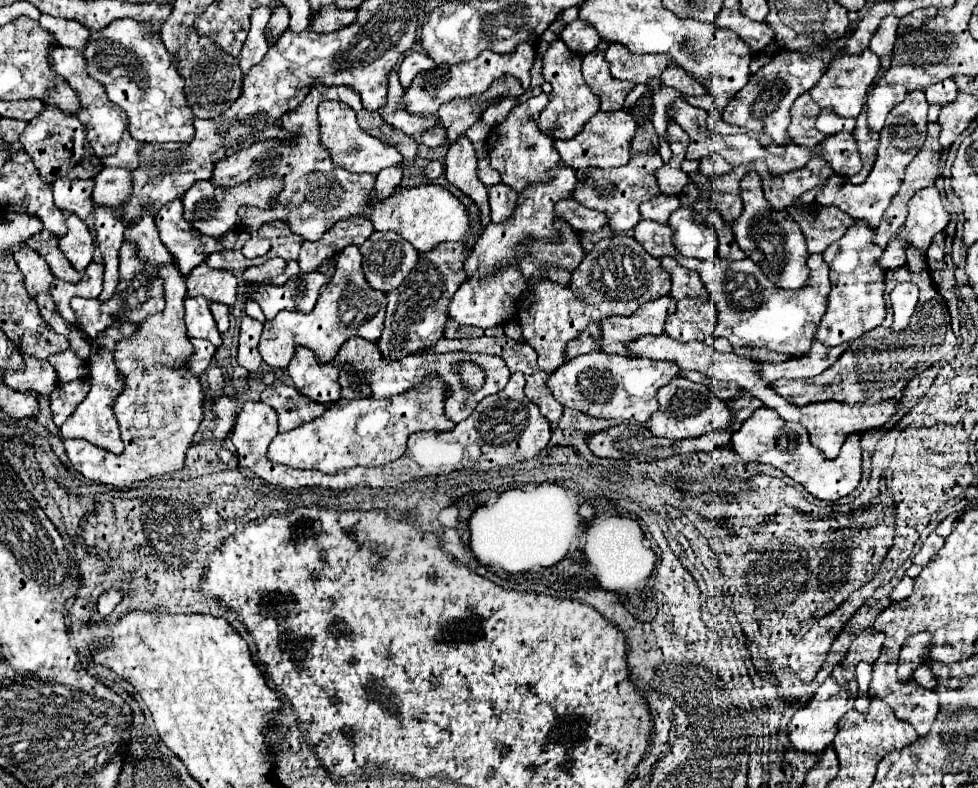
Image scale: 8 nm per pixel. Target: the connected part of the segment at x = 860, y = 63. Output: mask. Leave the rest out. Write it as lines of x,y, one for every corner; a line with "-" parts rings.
866,50
860,56
836,54
836,58
830,62
828,70
818,80
818,84
810,90
810,94
820,108
830,108
836,114
840,114
842,118
858,118
858,114
862,112
864,96
866,96
870,84
874,82
878,70
880,70
880,58
876,54
872,54
870,50

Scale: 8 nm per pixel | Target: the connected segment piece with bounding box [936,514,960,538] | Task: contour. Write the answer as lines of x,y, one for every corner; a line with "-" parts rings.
952,514
952,516
948,516
944,522
940,522
940,524
938,524
938,528
936,528
936,534
938,534
938,536
942,536
942,538
950,536
950,534
952,534
952,528
954,528
954,524
958,522
958,518
960,518
960,514

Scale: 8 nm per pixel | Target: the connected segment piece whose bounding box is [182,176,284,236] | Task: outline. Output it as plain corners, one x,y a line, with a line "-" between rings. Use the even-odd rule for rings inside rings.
278,176
248,180
236,186
214,186
210,180
202,180
194,184
184,196
184,220
190,222
198,232
208,236
222,236
230,232
236,226
236,212
240,206
258,206
258,208
270,208
278,196
278,192
284,188
284,182

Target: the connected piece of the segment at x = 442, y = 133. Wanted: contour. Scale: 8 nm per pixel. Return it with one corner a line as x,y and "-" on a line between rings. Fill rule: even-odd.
438,124
438,126
432,128
432,130
428,130
428,132
422,136
422,144
432,146
432,148
442,146
444,140
446,140
446,130
442,128
442,124

